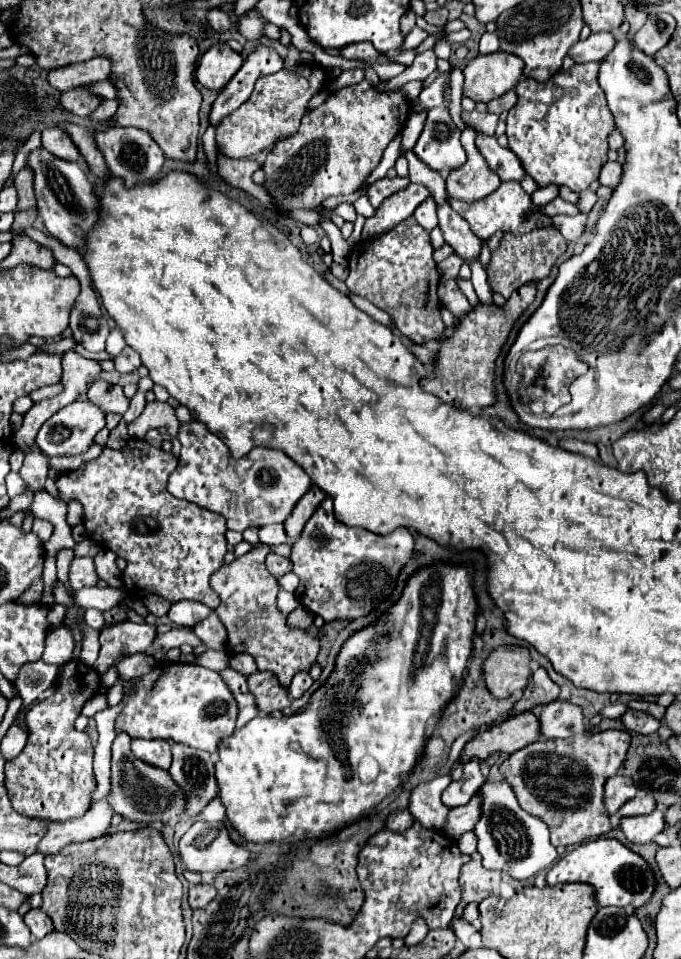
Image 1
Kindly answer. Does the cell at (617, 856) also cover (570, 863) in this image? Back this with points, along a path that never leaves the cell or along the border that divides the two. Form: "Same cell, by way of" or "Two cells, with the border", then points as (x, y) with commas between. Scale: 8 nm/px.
Same cell, by way of (593, 861)

